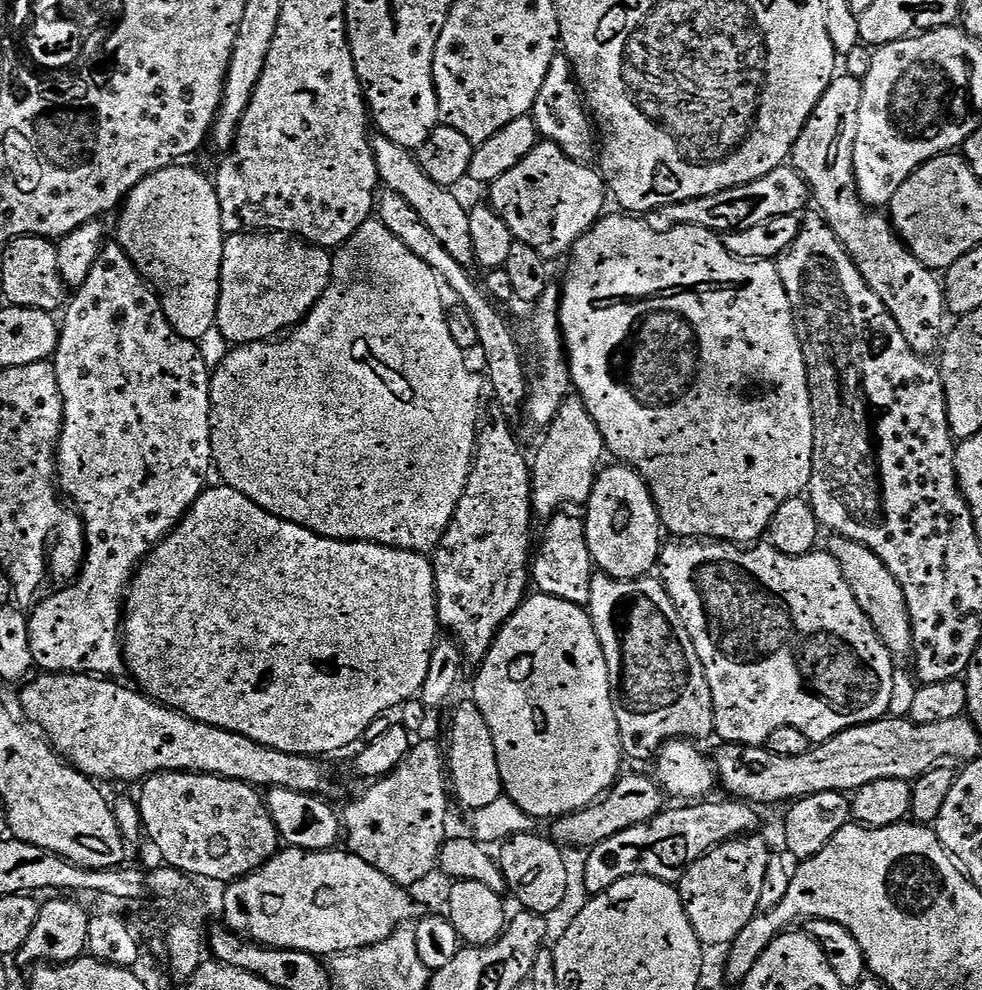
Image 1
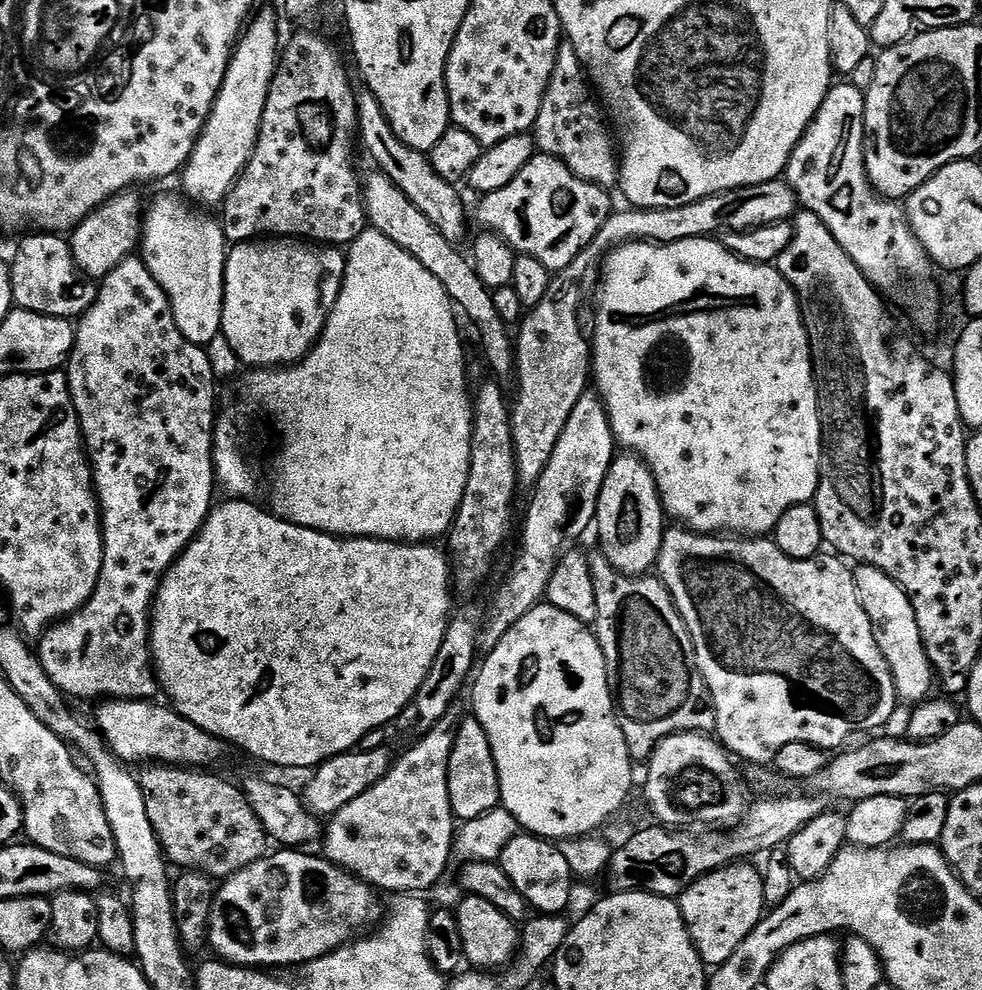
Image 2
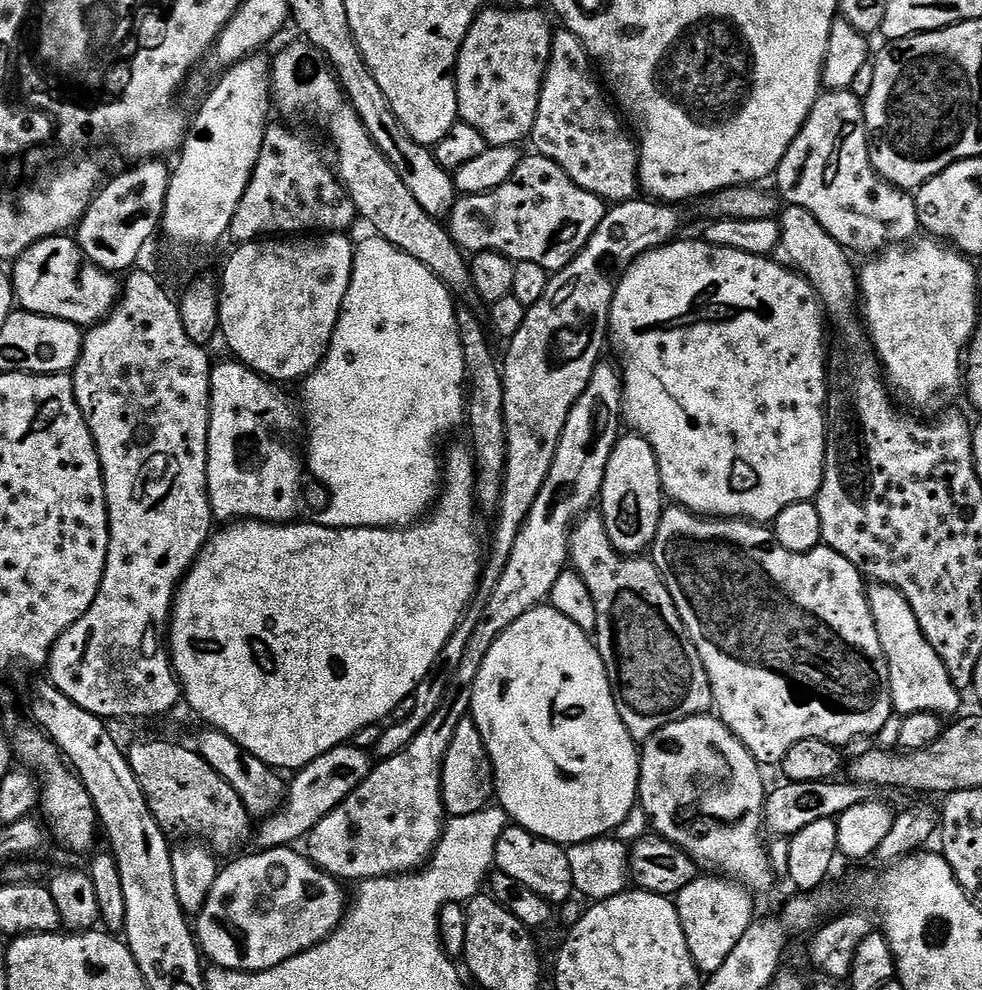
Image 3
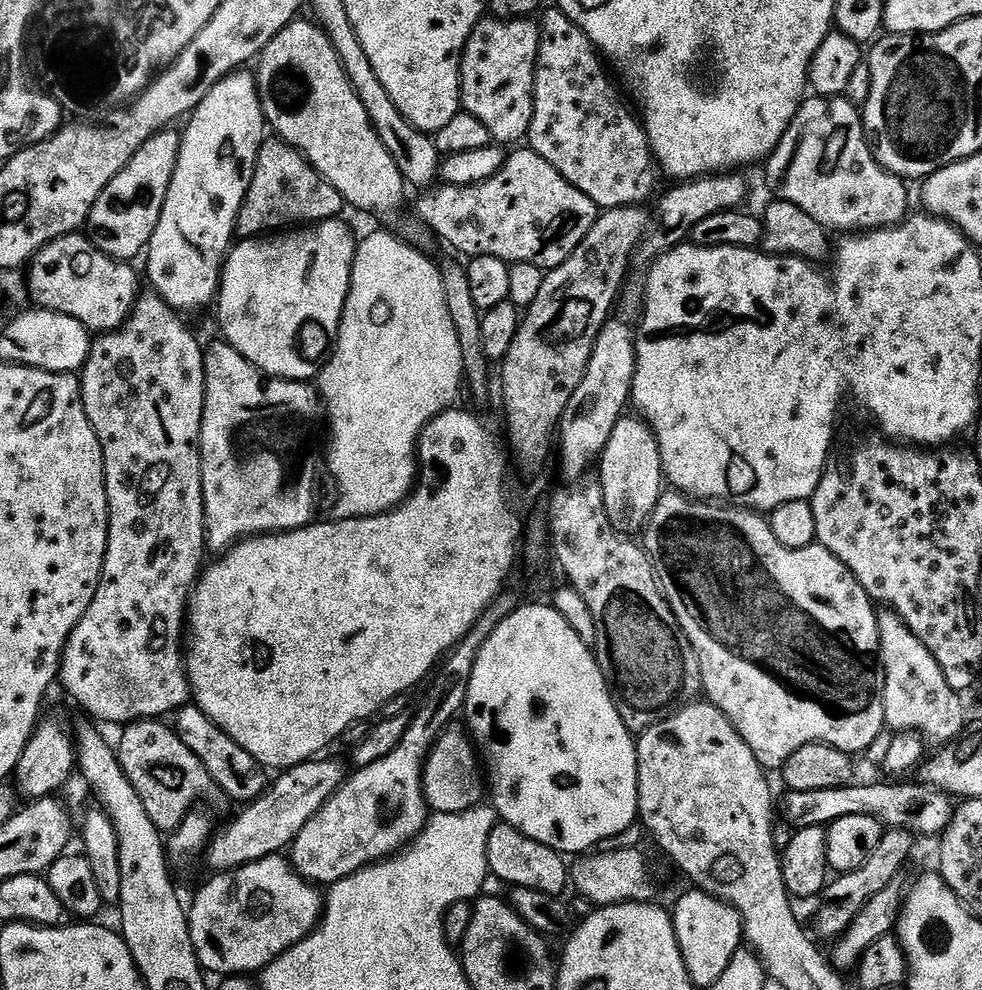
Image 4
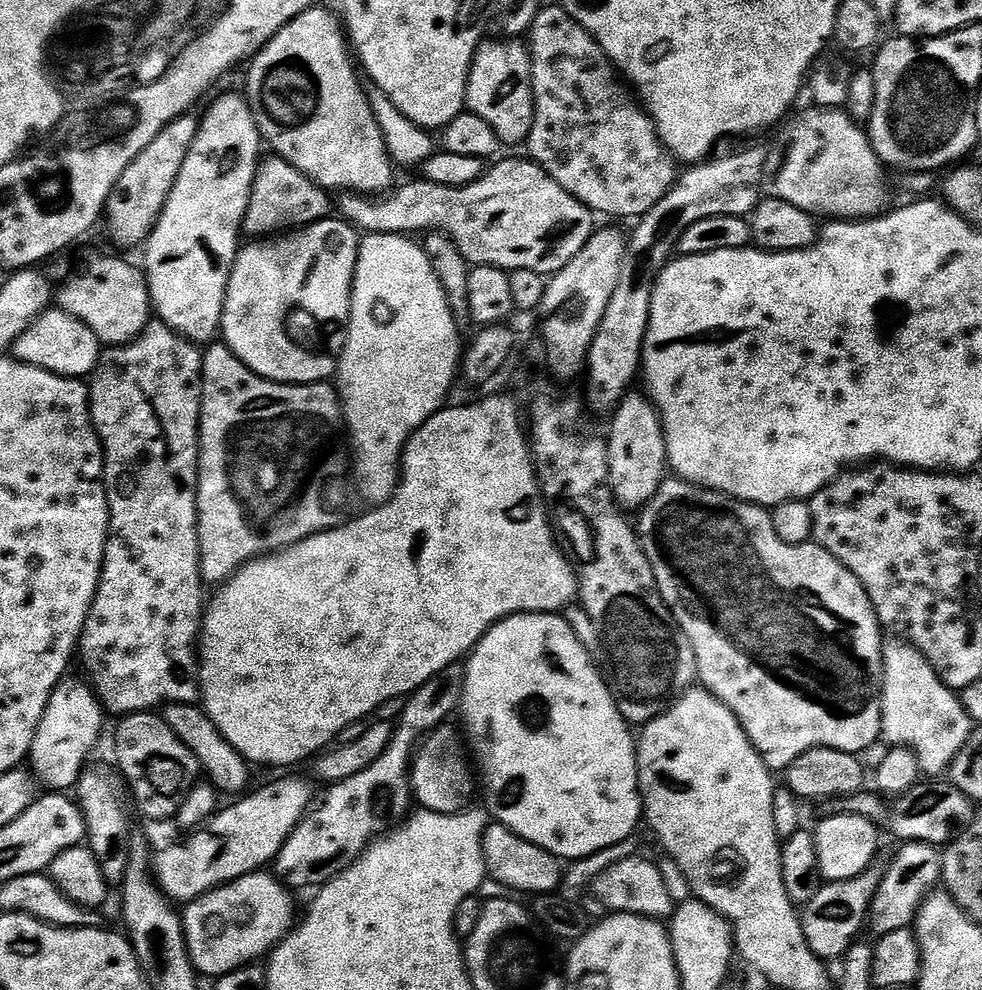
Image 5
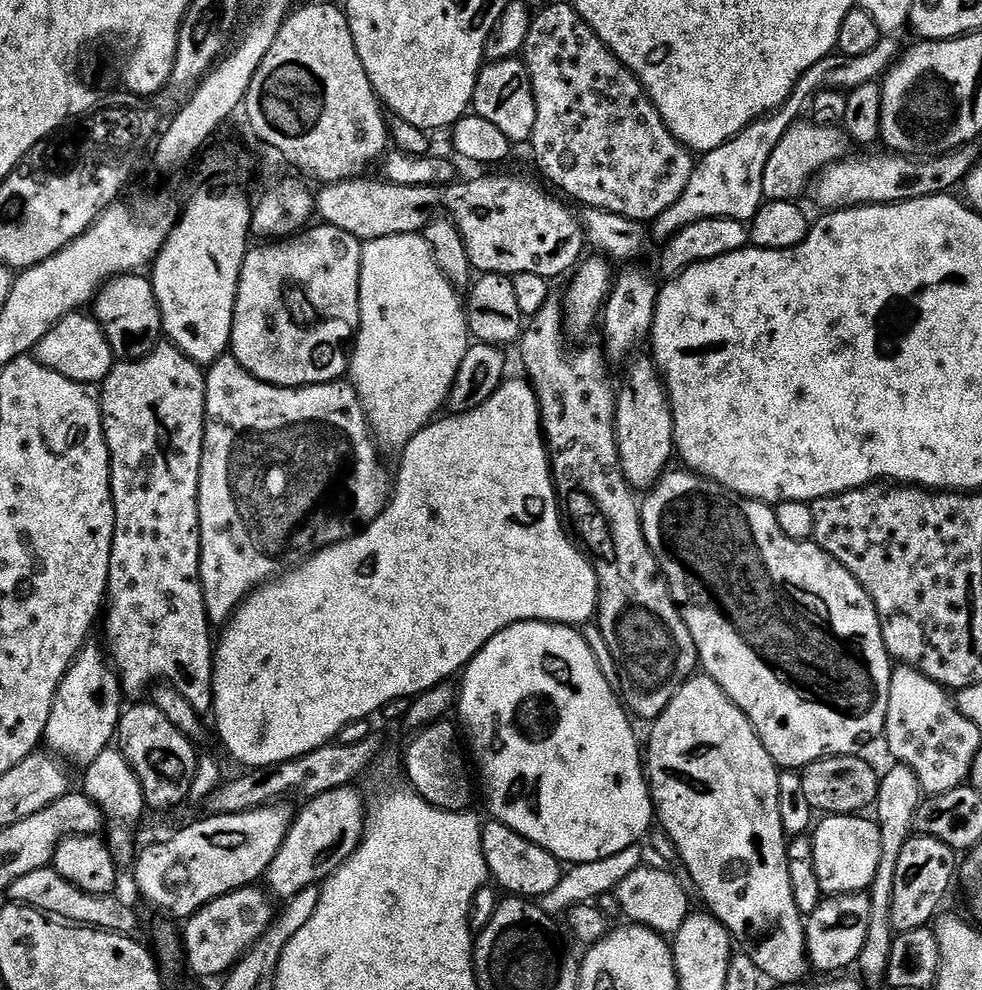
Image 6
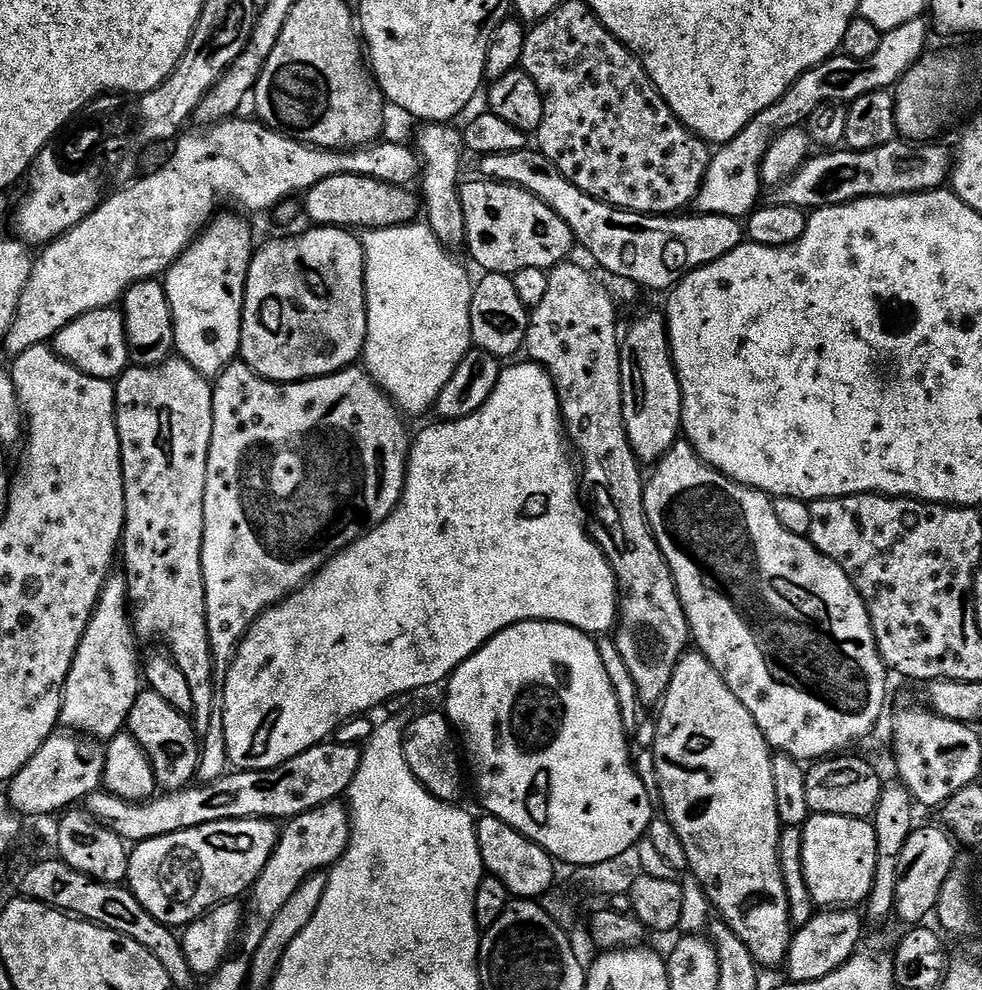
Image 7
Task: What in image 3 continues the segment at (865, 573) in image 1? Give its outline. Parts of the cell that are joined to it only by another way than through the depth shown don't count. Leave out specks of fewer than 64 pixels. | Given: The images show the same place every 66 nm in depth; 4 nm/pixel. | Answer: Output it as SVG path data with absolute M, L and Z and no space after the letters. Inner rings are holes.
M873 583L871 587L867 589L868 605L888 663L893 709L904 718L919 712L932 712L941 718L955 717L960 708L961 689L954 686L950 674L946 674L946 666L942 666L942 658L934 654L934 646L930 646L926 634L922 634L910 602L891 584Z

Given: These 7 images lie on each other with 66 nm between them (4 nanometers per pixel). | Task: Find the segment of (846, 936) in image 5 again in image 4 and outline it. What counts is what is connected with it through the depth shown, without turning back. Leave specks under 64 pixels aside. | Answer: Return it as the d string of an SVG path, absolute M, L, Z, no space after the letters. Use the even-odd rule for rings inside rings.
M890 828L885 831L874 854L856 871L841 873L835 877L822 894L822 908L818 914L818 928L822 935L830 940L838 938L855 922L858 914L868 904L874 894L880 893L892 884L914 848L915 835L905 828Z

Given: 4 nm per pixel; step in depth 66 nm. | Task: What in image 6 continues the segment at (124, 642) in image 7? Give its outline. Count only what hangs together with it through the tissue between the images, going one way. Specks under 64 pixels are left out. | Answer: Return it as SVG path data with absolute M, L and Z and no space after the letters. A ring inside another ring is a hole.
M85 647L56 691L50 722L44 731L47 747L73 765L92 764L94 758L98 758L98 754L102 754L102 750L117 739L122 715L120 696L122 681L105 649L103 652L100 648Z

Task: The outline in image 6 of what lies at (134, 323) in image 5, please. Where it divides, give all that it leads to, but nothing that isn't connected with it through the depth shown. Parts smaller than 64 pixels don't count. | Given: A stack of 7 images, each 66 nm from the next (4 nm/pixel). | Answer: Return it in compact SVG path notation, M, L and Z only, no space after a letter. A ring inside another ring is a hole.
M147 275L113 276L96 294L94 315L104 325L108 340L111 341L113 349L118 350L121 357L141 360L143 356L155 352L161 343L164 316L160 312L160 304L156 300L156 291L152 288L152 281Z

